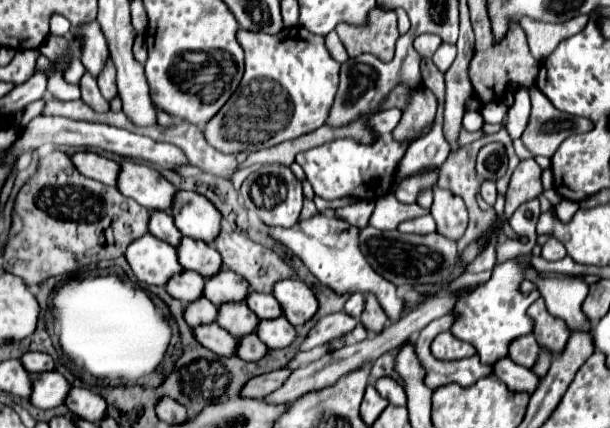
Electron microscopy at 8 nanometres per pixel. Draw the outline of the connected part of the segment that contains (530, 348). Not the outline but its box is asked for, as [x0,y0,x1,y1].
[508,335,538,367]

